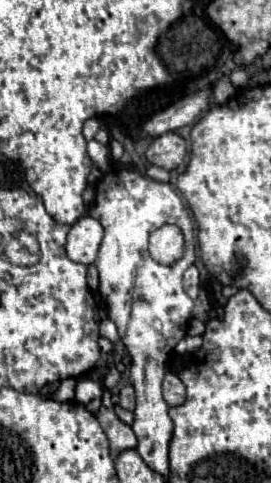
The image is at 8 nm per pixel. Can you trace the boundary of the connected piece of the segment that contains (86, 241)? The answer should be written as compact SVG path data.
M85 215L75 225L71 225L67 235L67 257L75 263L91 265L97 257L103 239L103 227L97 219Z

